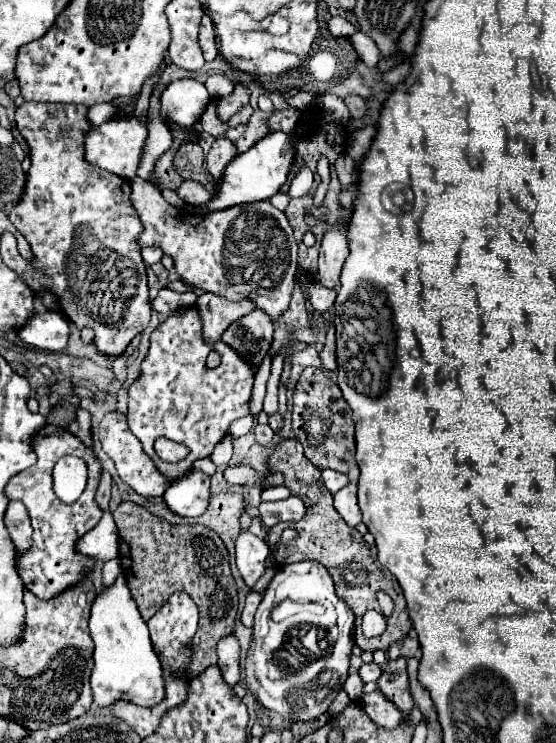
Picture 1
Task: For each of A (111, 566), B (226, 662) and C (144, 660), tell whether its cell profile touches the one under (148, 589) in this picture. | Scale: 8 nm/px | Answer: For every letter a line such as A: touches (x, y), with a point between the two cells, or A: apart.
A: touches (120, 565)
B: touches (218, 644)
C: touches (133, 598)

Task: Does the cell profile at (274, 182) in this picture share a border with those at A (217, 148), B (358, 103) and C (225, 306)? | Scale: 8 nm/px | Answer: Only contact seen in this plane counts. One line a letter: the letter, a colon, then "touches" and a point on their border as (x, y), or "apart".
A: touches (225, 167)
B: apart
C: apart

